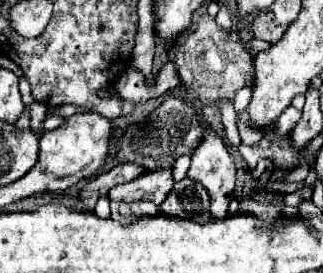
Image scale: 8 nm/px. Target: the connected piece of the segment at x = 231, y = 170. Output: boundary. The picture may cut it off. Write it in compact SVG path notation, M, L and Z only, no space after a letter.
M201 119L201 125L205 127L207 133L205 133L205 139L199 143L199 147L195 147L195 151L191 155L191 167L187 171L187 177L195 179L197 183L201 183L207 189L207 193L211 197L211 215L215 219L225 219L229 215L229 201L233 197L233 189L235 189L235 181L237 181L237 177L235 177L237 169L235 169L235 163L233 163L233 159L227 151L227 145L225 145L223 137L219 137L205 123L205 119Z

